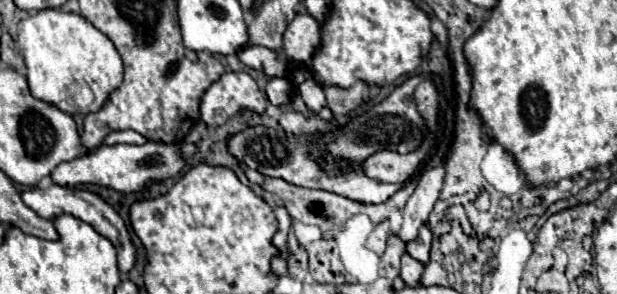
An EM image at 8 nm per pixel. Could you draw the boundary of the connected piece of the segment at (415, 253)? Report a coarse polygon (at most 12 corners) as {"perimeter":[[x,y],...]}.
{"perimeter":[[424,225],[406,251],[420,263],[430,259],[432,233]]}

